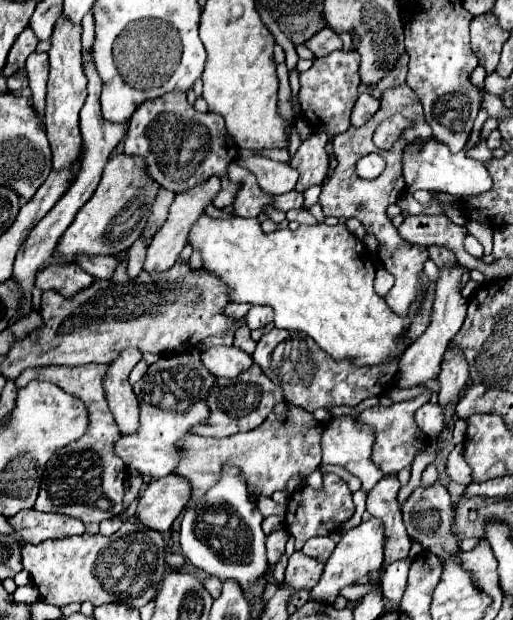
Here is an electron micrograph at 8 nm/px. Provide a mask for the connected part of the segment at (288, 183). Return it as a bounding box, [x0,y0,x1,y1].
[239,150,299,194]

